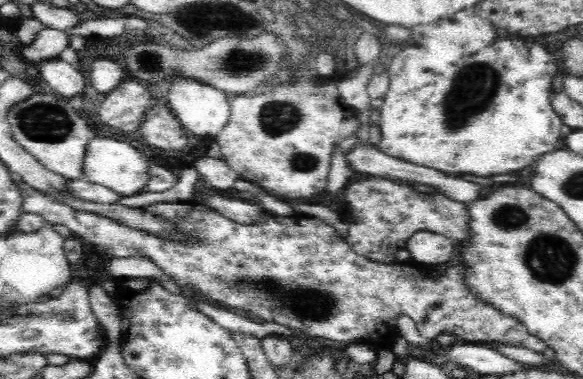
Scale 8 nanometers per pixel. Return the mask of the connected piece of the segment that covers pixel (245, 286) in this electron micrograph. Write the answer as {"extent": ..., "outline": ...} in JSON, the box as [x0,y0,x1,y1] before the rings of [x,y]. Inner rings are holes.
{"extent":[16,180,547,353],"outline":[[[17,180],[16,186],[22,192],[21,211],[38,213],[44,218],[44,223],[54,227],[66,226],[86,245],[104,247],[106,253],[113,253],[118,257],[148,257],[160,267],[164,275],[174,279],[180,288],[190,289],[201,295],[201,298],[218,301],[222,305],[228,305],[233,311],[240,311],[261,322],[284,325],[301,336],[326,338],[334,344],[345,341],[351,344],[352,341],[361,342],[376,352],[380,349],[400,348],[402,343],[397,336],[397,319],[400,315],[406,315],[416,322],[420,335],[431,340],[437,335],[450,333],[460,335],[468,342],[500,342],[538,353],[542,353],[547,347],[543,339],[532,335],[516,317],[500,312],[499,308],[492,307],[491,303],[484,303],[476,293],[472,293],[472,289],[468,288],[467,274],[464,274],[460,265],[452,267],[450,271],[446,270],[446,275],[440,281],[434,281],[428,271],[422,273],[420,269],[410,265],[402,265],[400,262],[387,265],[370,261],[364,255],[355,253],[352,246],[332,225],[318,217],[297,213],[278,216],[264,212],[263,220],[255,224],[241,224],[193,201],[159,202],[141,207],[142,211],[156,211],[156,215],[172,219],[171,223],[176,223],[176,227],[180,227],[181,231],[188,231],[188,235],[204,235],[204,243],[168,243],[166,238],[156,239],[156,234],[148,235],[144,230],[132,231],[132,227],[100,214],[74,210],[22,181]]]}

